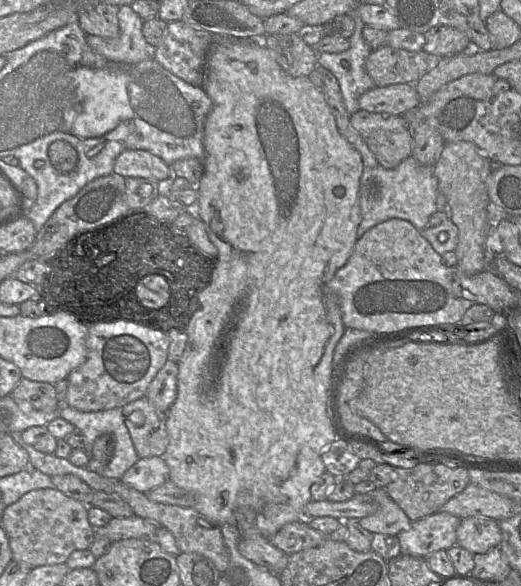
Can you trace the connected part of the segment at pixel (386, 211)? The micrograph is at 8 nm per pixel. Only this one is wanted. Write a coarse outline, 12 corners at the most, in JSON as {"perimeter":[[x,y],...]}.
{"perimeter":[[413,157],[363,169],[357,240],[392,218],[428,226],[433,167]]}

